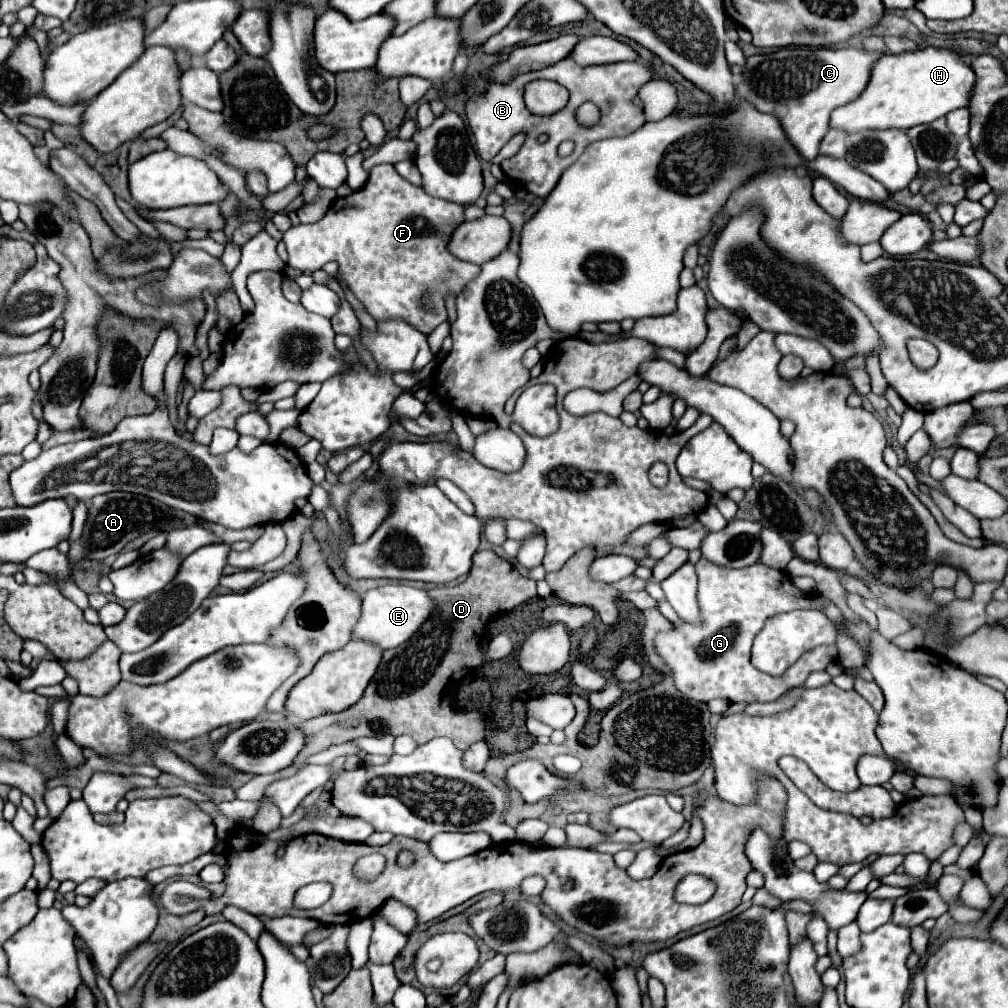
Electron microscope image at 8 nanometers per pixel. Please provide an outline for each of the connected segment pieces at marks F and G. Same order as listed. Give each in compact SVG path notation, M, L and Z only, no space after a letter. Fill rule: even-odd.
M381 163L371 169L371 177L363 189L353 191L349 197L335 199L323 219L319 219L317 223L291 227L283 233L283 241L287 237L287 263L295 269L301 269L303 273L313 273L316 271L316 261L337 261L337 275L347 281L349 289L355 293L355 297L363 303L363 307L375 321L399 317L411 323L421 333L429 335L437 325L447 321L445 293L463 291L463 287L471 279L475 279L475 275L479 275L479 265L461 261L447 249L451 233L455 231L455 227L459 227L459 223L465 221L463 211L463 205L429 197L421 187L415 187L409 181L405 181L393 165ZM423 293L431 293L433 313L423 311L419 307Z
M699 559L695 563L699 579L699 607L703 625L683 625L675 633L659 633L655 639L657 651L663 661L673 669L675 685L681 693L695 701L711 699L729 699L731 703L767 703L779 699L793 687L803 685L803 681L813 671L825 671L829 663L837 659L837 645L819 645L797 659L781 677L771 677L761 673L751 665L751 645L755 635L763 629L769 617L795 609L815 609L823 611L829 603L819 593L805 593L791 583L791 577L785 571L767 567L763 563L731 569L719 567L709 559Z

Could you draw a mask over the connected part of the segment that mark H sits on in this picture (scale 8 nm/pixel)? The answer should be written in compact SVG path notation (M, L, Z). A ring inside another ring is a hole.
M919 47L899 55L883 55L873 65L871 79L863 95L831 113L831 127L857 133L863 129L909 129L921 123L931 123L949 111L967 107L975 87L975 73L965 55L953 49Z

